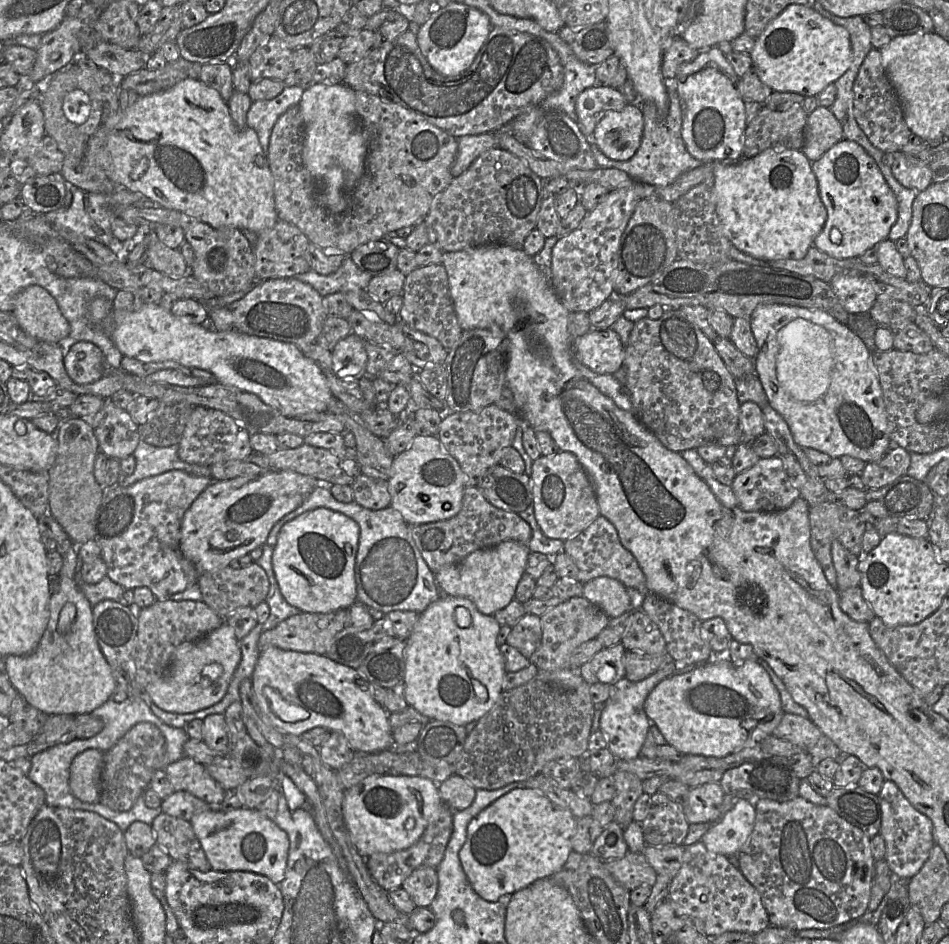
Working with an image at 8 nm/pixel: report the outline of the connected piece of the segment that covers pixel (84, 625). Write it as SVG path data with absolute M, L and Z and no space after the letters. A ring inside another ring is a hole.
M71 539L57 544L57 552L63 557L63 566L58 575L58 590L51 593L48 601L49 619L37 647L26 655L6 655L5 673L17 692L36 709L47 715L89 714L108 700L117 681L104 657L93 626L92 606L75 582L78 565L78 545Z

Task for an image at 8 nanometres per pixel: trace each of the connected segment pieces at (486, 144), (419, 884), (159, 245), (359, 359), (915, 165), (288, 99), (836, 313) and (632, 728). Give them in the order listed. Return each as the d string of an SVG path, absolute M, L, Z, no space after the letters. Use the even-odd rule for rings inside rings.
M495 133L455 137L458 150L450 172L453 178L463 174L483 152L498 147Z
M422 867L414 870L402 883L417 907L429 908L438 891L436 869Z
M154 231L149 234L145 266L175 280L190 274L190 267L179 249L164 245Z
M354 333L340 340L331 351L336 375L345 380L358 380L365 375L367 353L365 341Z
M902 152L894 153L894 155L895 160L891 170L893 176L901 185L921 192L933 183L930 164Z
M286 86L271 100L253 101L247 113L247 126L257 133L260 145L266 153L272 129L278 118L290 107L299 105L306 88Z
M675 260L656 279L624 298L625 310L662 305L666 310L701 305L721 310L733 318L750 318L760 305L779 304L821 310L848 326L853 332L867 332L875 321L869 314L850 314L841 305L830 283L814 276L800 275L770 266L754 266L731 260L719 267L704 267L687 260Z
M671 660L639 682L632 682L624 678L611 687L611 695L602 708L599 727L605 736L607 748L617 759L631 760L639 756L649 731L649 718L644 709L647 696L663 679L687 669L689 668L678 668L675 662Z

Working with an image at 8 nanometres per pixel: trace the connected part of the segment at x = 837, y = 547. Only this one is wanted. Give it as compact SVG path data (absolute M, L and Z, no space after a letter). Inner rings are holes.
M838 540L831 544L831 555L837 574L837 591L858 587L861 581L858 570L860 558L850 553Z

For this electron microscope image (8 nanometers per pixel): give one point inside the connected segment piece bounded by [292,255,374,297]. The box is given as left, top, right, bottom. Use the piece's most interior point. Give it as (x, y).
(348, 276)

